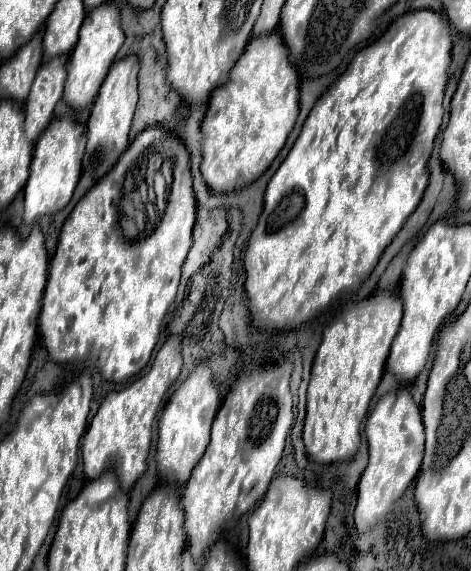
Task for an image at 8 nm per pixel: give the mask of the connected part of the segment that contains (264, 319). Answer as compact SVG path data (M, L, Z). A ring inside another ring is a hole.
M413 10L407 12L403 16L399 16L389 30L373 44L369 44L367 48L363 48L361 52L357 52L357 56L351 60L349 68L345 70L345 74L315 102L311 114L307 116L303 130L297 138L297 142L293 144L291 152L287 154L287 158L283 160L283 164L279 166L279 170L275 172L275 176L271 178L267 192L265 192L265 210L259 216L259 224L257 228L251 232L249 244L247 244L247 262L245 262L245 304L249 308L249 316L253 320L255 326L259 328L269 328L269 330L293 330L293 328L301 328L303 324L315 320L327 306L329 302L339 296L343 290L351 290L357 288L363 280L369 278L369 274L373 272L373 268L377 266L383 250L391 244L391 240L397 236L397 232L401 230L401 226L405 224L405 220L409 218L409 214L417 208L417 204L423 198L427 180L429 180L429 172L427 172L427 160L431 156L433 150L433 142L437 138L441 120L443 120L443 92L447 86L447 68L451 62L451 30L449 30L449 22L433 10Z

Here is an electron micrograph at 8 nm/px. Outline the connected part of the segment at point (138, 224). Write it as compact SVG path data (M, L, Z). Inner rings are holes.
M149 126L131 142L129 150L121 156L121 162L117 162L117 166L113 166L113 170L77 202L75 210L63 224L57 252L49 266L49 282L39 316L39 334L51 360L67 364L91 356L93 366L99 368L103 378L113 382L125 382L141 372L159 340L167 308L175 300L181 266L191 248L193 224L195 198L191 188L189 152L167 128ZM165 158L173 162L173 182L167 194L167 208L157 208L153 172L163 166Z

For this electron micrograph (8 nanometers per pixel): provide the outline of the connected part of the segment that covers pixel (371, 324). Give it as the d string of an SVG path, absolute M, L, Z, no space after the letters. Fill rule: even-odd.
M379 292L367 298L365 302L357 302L351 308L345 308L337 314L331 324L323 332L323 342L317 350L311 382L307 390L307 416L303 428L303 444L309 460L319 464L335 464L335 462L349 462L359 446L361 446L361 424L367 416L371 398L377 390L377 384L385 370L385 360L391 348L391 342L399 330L403 318L403 302L397 298L395 292Z

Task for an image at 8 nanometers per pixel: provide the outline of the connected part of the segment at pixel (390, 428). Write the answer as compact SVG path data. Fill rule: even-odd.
M399 388L397 392L385 394L377 406L373 408L367 426L365 426L367 442L369 442L369 464L361 474L357 488L357 506L355 506L355 528L359 532L371 530L379 520L383 520L393 504L405 494L409 484L415 480L421 460L423 460L423 420L421 410L415 404L411 392L407 388Z

